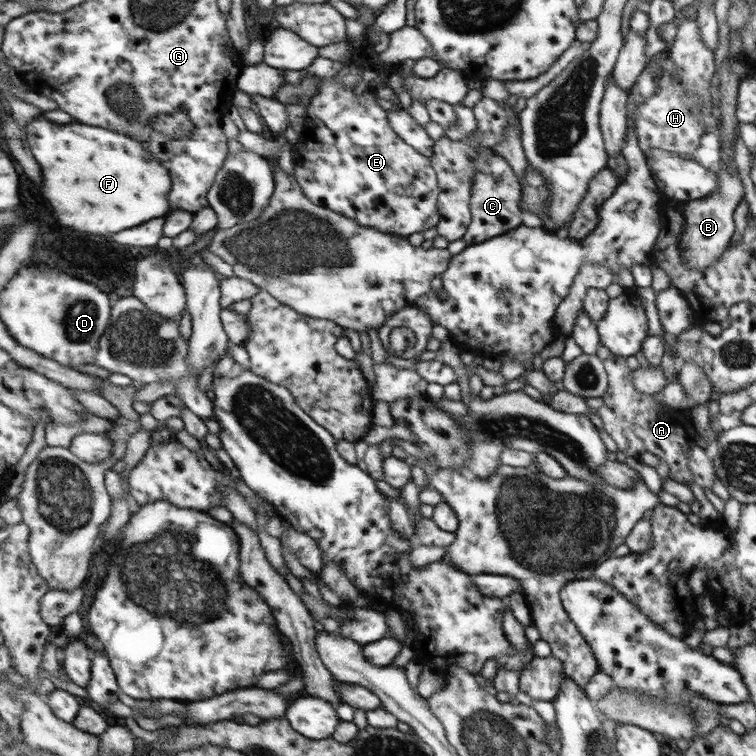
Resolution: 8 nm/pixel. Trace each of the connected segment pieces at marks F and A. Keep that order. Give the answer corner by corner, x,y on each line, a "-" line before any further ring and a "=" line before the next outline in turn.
42,116
33,118
27,126
27,132
36,158
44,164
42,170
48,182
42,186
42,192
56,208
62,224
78,228
80,232
108,236
146,224
154,218
167,217
173,210
170,204
170,194
173,194
174,188
173,173
153,153
148,152
146,160
146,148
140,146
138,140
100,126
88,126
80,122
58,124
=
601,345
596,352
603,363
608,388
601,397
604,405
598,408
598,416
602,419
604,430
616,442
618,450
626,456
639,457
642,453
650,453
668,464
669,478
678,484
695,484
694,475
688,467
688,449
700,446
706,449
708,440
694,429
690,410
679,410
665,406
662,401
654,399
651,394
640,392
634,387
633,371
624,358
612,354
606,346

